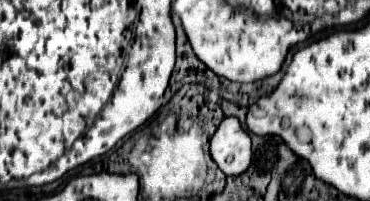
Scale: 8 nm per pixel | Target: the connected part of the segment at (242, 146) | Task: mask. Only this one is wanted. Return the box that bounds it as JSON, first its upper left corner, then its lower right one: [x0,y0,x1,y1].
[210,118,252,176]

